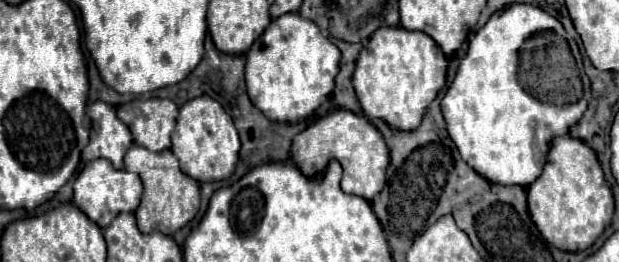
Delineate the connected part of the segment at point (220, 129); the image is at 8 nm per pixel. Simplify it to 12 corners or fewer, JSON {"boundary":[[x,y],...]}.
{"boundary":[[209,95],[179,109],[171,151],[181,171],[219,181],[239,135]]}

